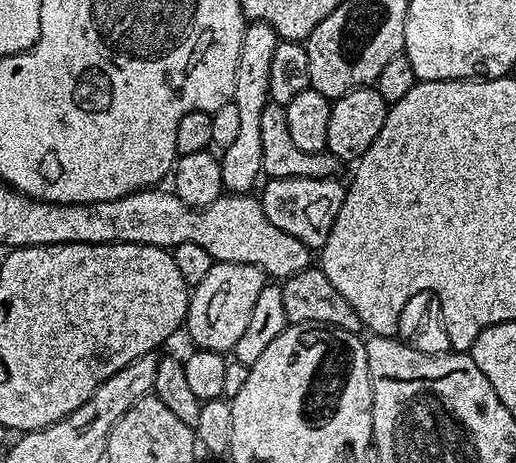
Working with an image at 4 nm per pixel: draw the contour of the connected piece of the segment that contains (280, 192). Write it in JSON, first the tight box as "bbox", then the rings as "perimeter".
{"bbox":[258,177,345,249],"perimeter":[[[273,177],[265,180],[263,185],[264,190],[258,193],[258,200],[262,211],[266,211],[266,219],[270,219],[274,227],[286,231],[286,235],[294,235],[294,239],[309,249],[323,249],[334,227],[334,219],[338,219],[338,211],[342,211],[345,182],[336,177]]]}

